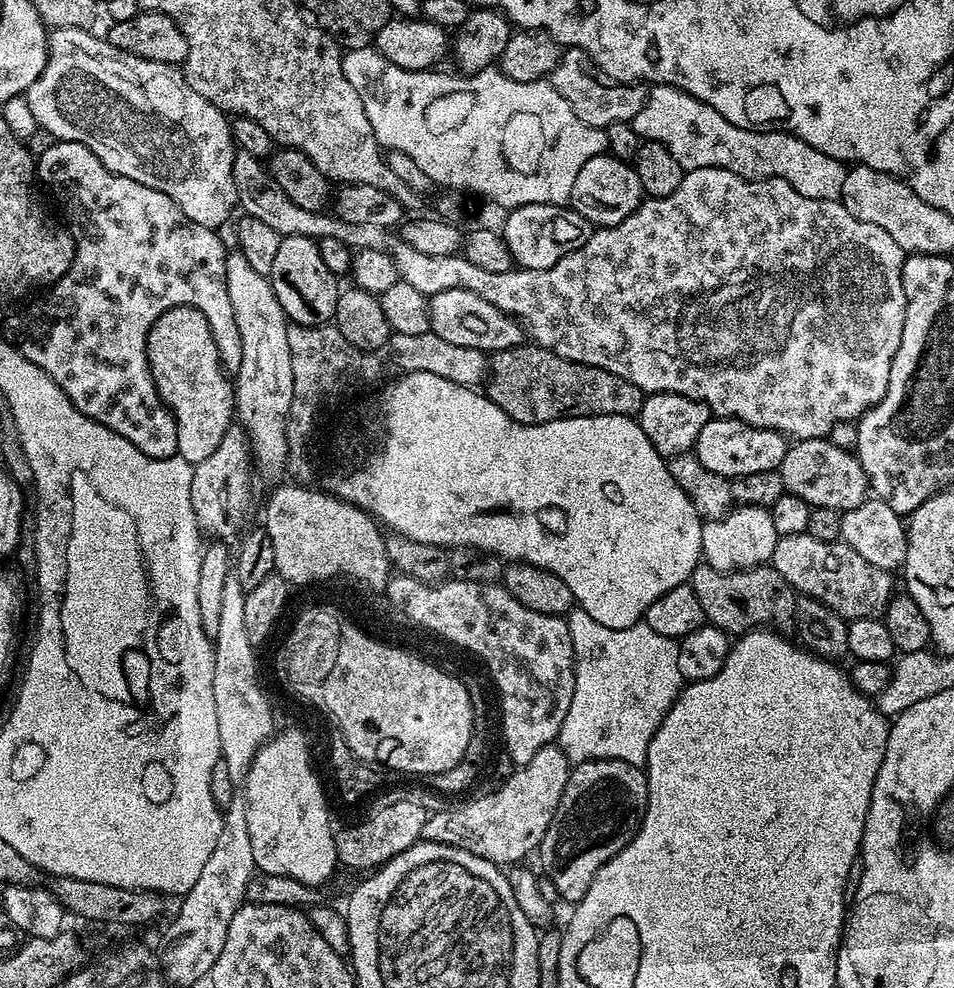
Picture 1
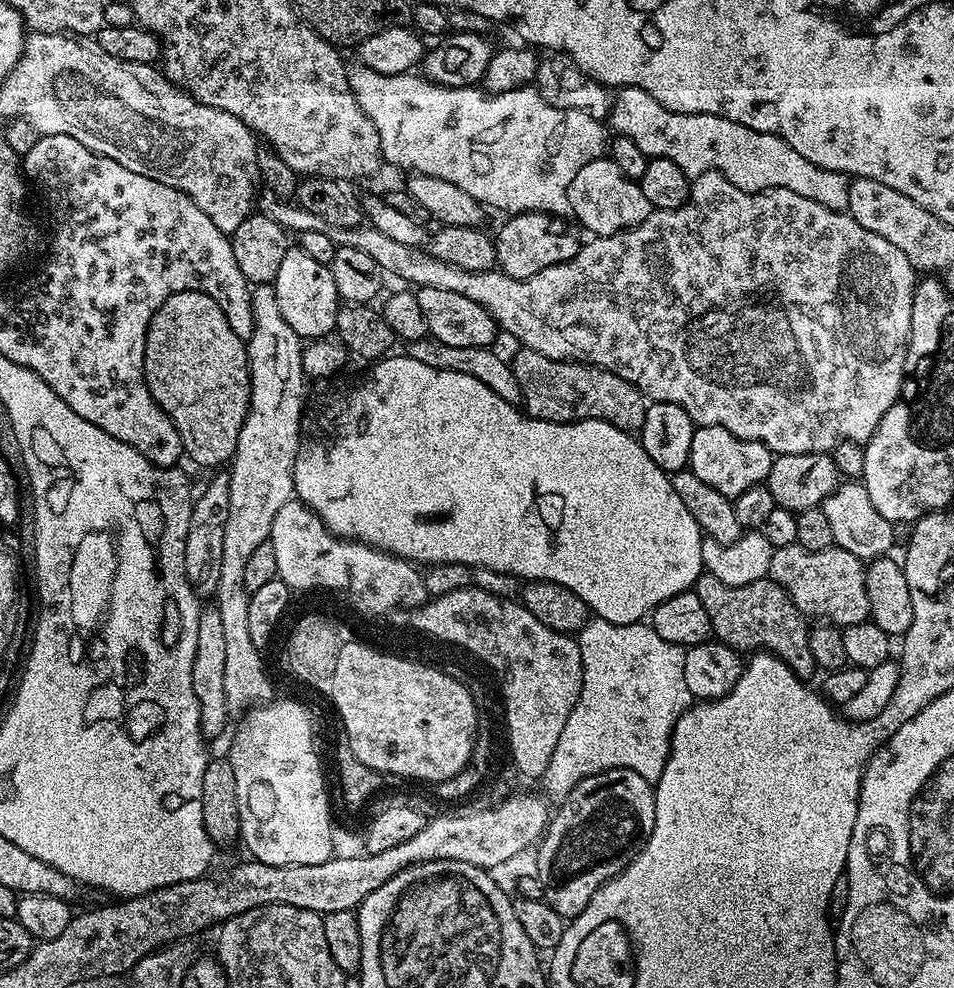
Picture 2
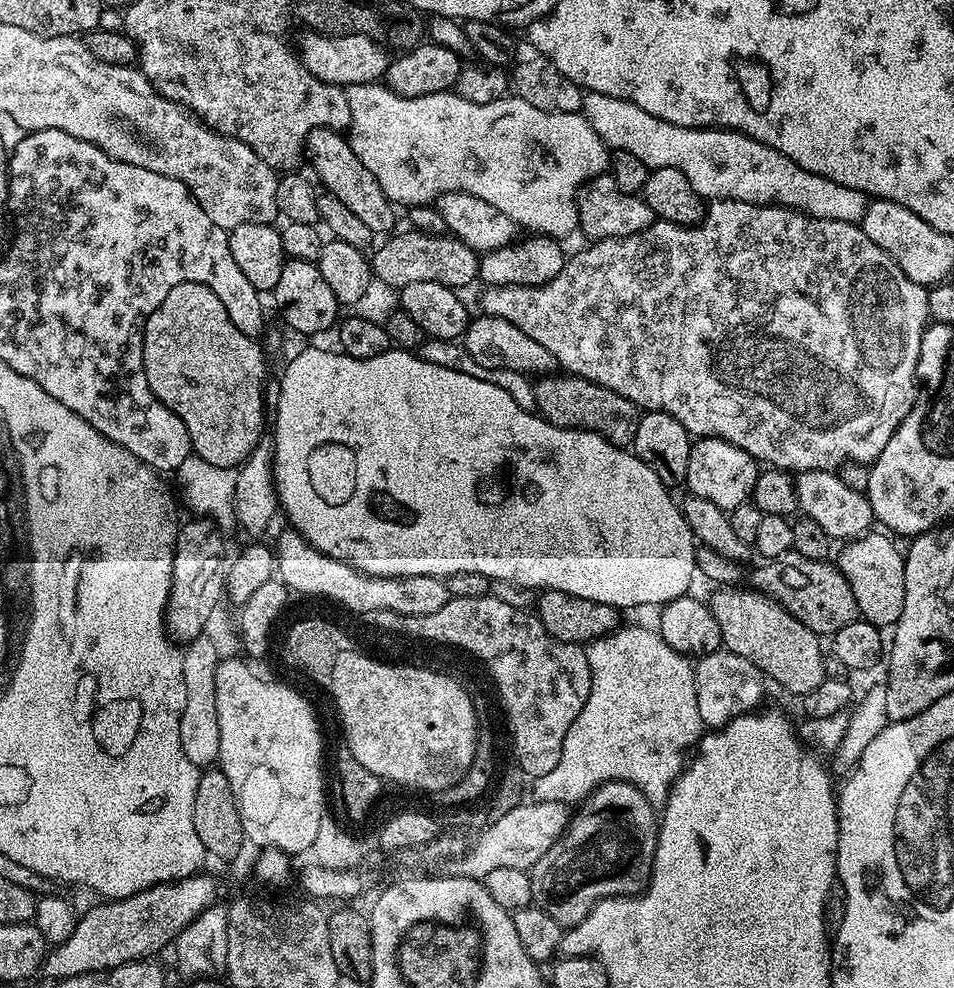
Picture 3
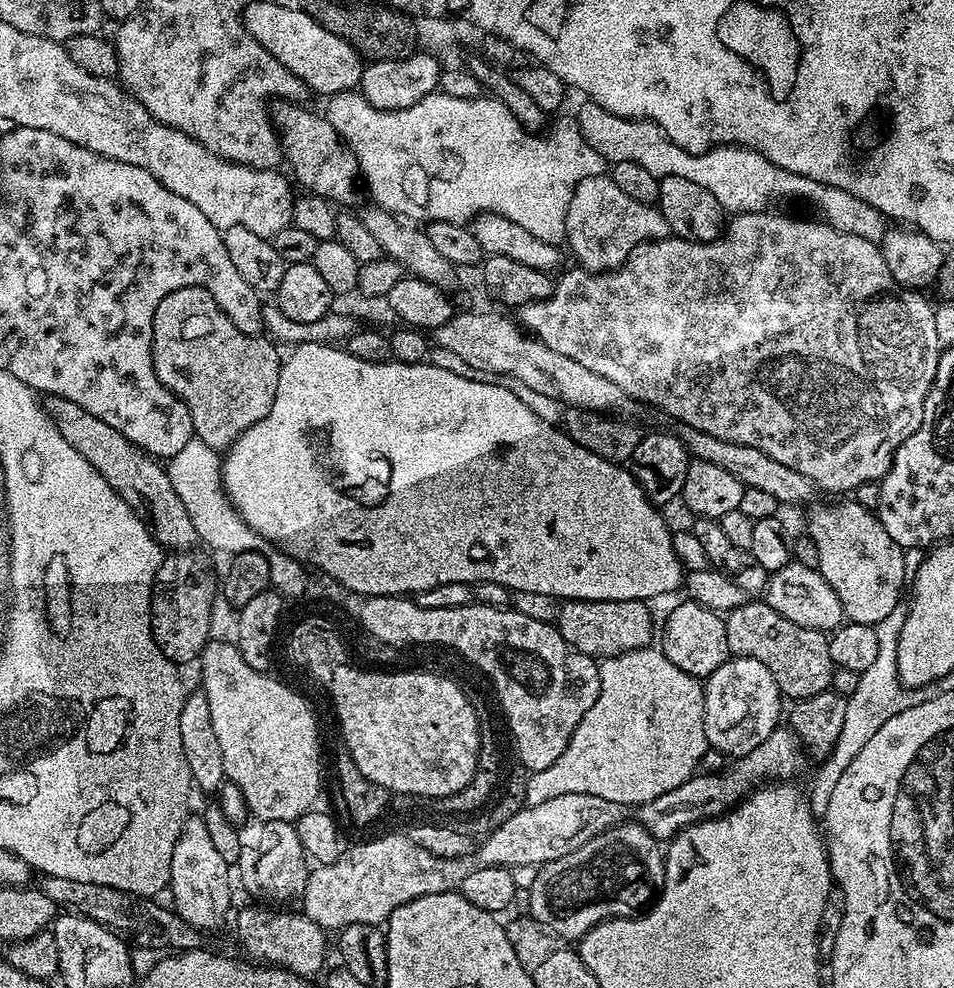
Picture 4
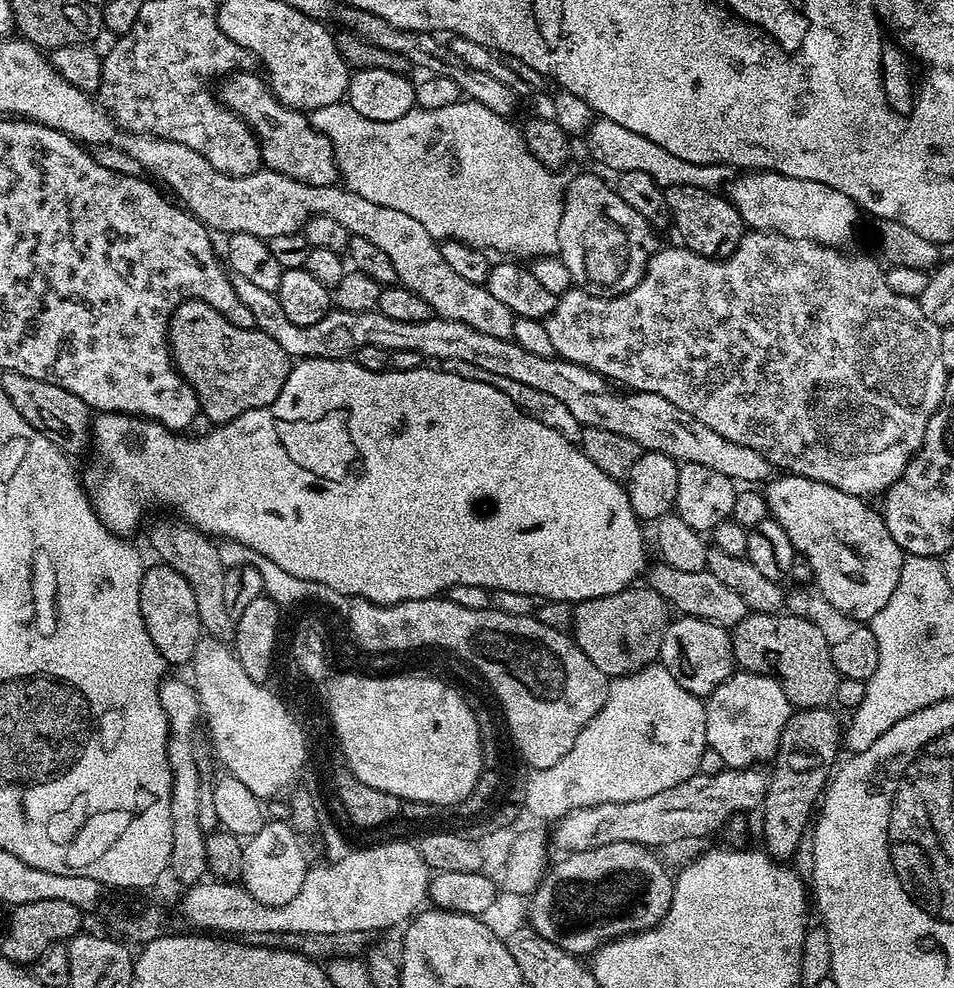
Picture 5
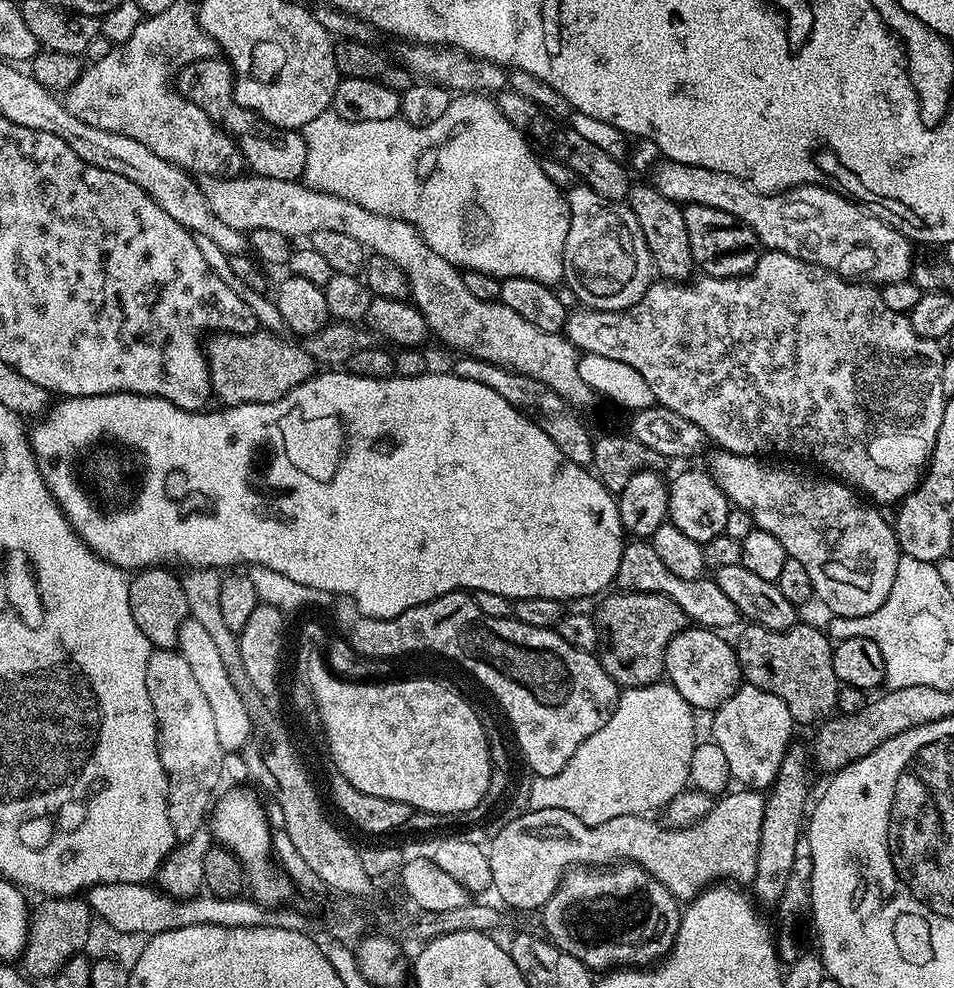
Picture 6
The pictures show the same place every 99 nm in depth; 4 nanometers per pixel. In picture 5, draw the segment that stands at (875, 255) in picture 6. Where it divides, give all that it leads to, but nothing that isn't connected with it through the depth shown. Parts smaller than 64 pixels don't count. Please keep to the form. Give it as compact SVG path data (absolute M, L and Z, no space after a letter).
M745 171L727 185L726 195L749 229L777 232L786 238L812 240L828 248L843 249L856 236L861 209L842 190L806 178L790 178L777 172Z

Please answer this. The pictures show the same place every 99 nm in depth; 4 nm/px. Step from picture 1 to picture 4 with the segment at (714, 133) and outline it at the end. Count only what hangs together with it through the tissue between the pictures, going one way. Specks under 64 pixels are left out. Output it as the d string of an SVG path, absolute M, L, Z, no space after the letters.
M584 102L581 106L578 123L586 142L590 142L590 146L598 150L609 165L638 162L638 166L650 170L650 174L658 178L673 176L698 182L698 186L706 186L706 190L718 198L725 213L762 212L769 207L768 200L805 200L823 223L846 234L858 234L858 238L879 244L889 230L888 217L874 210L870 202L862 202L862 198L854 198L854 194L838 190L838 186L826 186L822 182L814 182L814 178L782 170L782 166L774 166L770 158L749 148L726 144L709 152L687 152L682 150L682 146L674 146L672 139L653 120L631 120L610 114L610 110L591 102Z

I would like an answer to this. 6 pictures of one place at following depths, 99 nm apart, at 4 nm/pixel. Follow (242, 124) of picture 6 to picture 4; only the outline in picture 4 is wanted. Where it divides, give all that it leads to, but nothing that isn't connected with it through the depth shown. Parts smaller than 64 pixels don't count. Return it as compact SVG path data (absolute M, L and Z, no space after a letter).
M276 102L271 105L273 125L280 134L286 164L296 171L295 183L301 184L305 193L321 196L336 206L348 206L356 196L356 184L361 183L360 167L344 142L344 137L330 126L327 115L300 108L296 102Z

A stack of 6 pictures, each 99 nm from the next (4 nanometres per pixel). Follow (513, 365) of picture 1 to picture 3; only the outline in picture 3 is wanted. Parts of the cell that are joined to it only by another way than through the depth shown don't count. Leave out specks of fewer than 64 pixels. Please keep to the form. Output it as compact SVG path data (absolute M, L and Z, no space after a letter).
M549 374L537 379L534 387L536 412L542 414L548 423L559 428L579 428L581 432L597 432L619 448L628 448L634 442L642 412L634 402L630 402L630 398L622 398L622 394L606 386L571 374Z

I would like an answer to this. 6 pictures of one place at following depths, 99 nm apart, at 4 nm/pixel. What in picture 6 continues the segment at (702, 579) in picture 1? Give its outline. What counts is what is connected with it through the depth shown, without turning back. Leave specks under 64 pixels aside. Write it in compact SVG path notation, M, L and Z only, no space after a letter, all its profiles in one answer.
M797 622L790 630L781 632L766 630L766 626L757 624L745 623L743 627L740 637L734 640L741 677L758 690L766 690L770 694L782 698L782 702L786 702L786 710L790 710L793 721L797 725L812 723L815 725L817 722L823 721L835 709L836 699L842 687L840 679L834 674L833 641L821 629L820 633L814 625L804 624L804 622Z

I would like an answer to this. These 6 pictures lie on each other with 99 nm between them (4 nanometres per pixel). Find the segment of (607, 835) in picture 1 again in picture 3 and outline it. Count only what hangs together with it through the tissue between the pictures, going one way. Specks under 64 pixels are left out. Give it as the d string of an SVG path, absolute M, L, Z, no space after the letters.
M611 780L605 784L599 784L597 788L590 793L585 800L579 805L580 813L573 815L568 821L568 828L561 836L560 841L554 846L550 846L550 850L546 850L546 854L542 854L542 858L538 858L538 862L530 869L532 879L532 898L535 907L540 908L546 914L550 914L550 918L554 918L554 922L558 922L561 929L567 930L574 928L582 922L582 918L586 918L590 914L590 910L598 902L608 900L611 896L635 896L644 891L649 876L652 875L652 863L656 857L656 834L658 831L658 812L652 803L648 801L633 784L627 784L621 780Z

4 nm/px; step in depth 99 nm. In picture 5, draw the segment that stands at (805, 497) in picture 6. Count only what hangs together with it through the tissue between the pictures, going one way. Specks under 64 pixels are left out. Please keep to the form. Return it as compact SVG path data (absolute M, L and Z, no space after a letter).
M780 474L769 479L762 495L768 503L771 519L776 520L778 526L782 526L782 530L786 530L797 553L804 556L806 562L810 562L815 587L820 587L825 602L834 611L849 616L852 622L870 622L874 614L878 614L878 610L882 610L882 606L890 602L890 594L894 594L900 581L906 553L898 546L898 542L894 542L883 515L877 509L875 512L868 505L871 503L867 499L846 494L814 478L791 474Z

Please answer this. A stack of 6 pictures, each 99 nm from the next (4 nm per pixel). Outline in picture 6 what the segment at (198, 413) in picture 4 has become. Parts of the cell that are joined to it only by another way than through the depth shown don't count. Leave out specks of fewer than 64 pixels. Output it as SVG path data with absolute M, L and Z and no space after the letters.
M257 330L250 334L234 334L233 332L218 332L209 335L206 340L206 355L208 357L208 380L212 383L212 396L220 399L224 406L233 404L269 404L282 398L294 386L306 382L317 371L318 364L299 343L291 339L283 340L283 335Z

